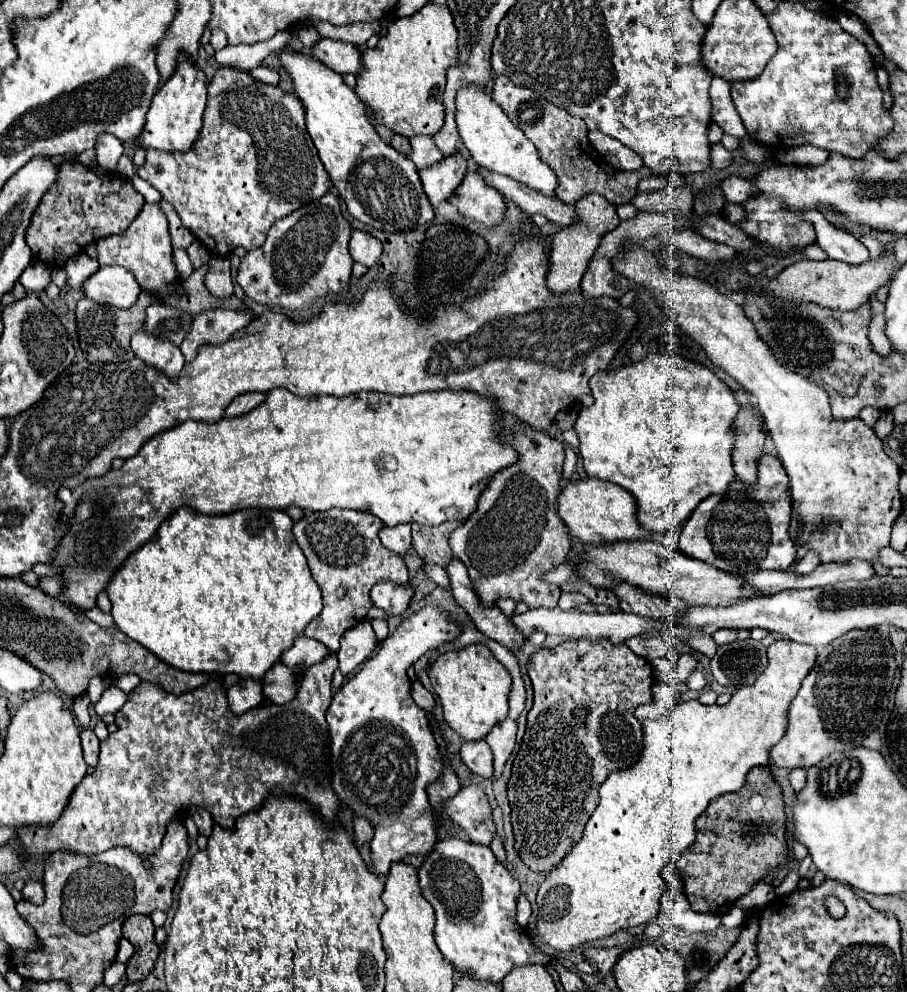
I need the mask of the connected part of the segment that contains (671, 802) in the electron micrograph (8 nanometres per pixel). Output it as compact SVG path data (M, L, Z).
M779 639L775 641L769 649L767 649L767 657L769 657L769 665L767 669L763 671L763 675L751 685L751 687L741 687L737 693L733 693L731 701L727 705L701 705L697 699L695 701L681 701L677 705L677 709L667 715L665 719L661 721L643 721L643 731L645 731L645 747L643 747L643 753L641 753L641 759L631 767L631 769L625 769L625 771L617 771L617 773L611 773L611 777L607 777L607 781L601 785L599 793L601 793L601 801L595 809L595 813L591 815L591 819L587 821L585 825L585 835L581 837L581 841L567 853L567 857L563 859L563 863L551 871L547 875L547 879L541 883L539 887L539 893L537 893L537 907L539 907L539 913L537 913L537 919L535 919L535 925L537 925L537 933L539 937L543 939L543 943L547 943L549 947L553 947L555 951L573 951L577 949L579 945L583 943L589 943L589 941L595 941L595 939L601 939L601 937L607 937L607 935L613 935L621 929L627 929L627 927L635 927L635 925L641 925L641 923L647 923L651 921L657 913L659 913L659 899L663 895L663 889L665 889L665 883L663 883L663 877L661 877L661 869L663 865L679 851L685 851L693 845L695 841L695 821L697 817L707 809L709 801L713 797L719 797L723 793L731 793L731 791L739 791L745 783L745 775L749 769L753 767L763 767L769 763L769 749L783 737L785 729L787 729L787 709L795 697L795 693L799 691L801 687L801 681L805 679L805 675L811 671L811 667L815 665L815 647L811 645L803 645L803 643L793 643L793 641L787 641L787 639Z

